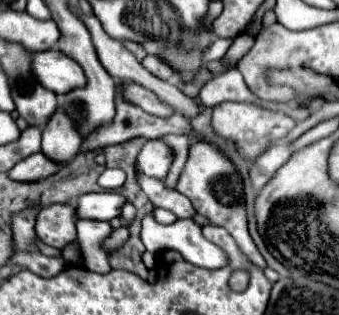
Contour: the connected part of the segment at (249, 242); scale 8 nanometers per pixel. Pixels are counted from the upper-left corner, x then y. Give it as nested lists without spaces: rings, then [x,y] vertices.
[[[195,143],[195,145],[191,145],[189,159],[185,163],[185,169],[183,169],[175,189],[179,193],[187,195],[189,201],[193,203],[193,209],[199,215],[203,215],[211,225],[225,227],[229,231],[229,235],[237,241],[241,253],[249,259],[249,263],[265,269],[265,261],[259,255],[259,251],[257,251],[257,247],[255,247],[255,243],[253,243],[253,239],[249,237],[249,231],[247,231],[247,215],[245,215],[245,199],[243,199],[241,177],[235,171],[235,167],[231,165],[231,161],[221,151],[217,151],[209,143]]]

